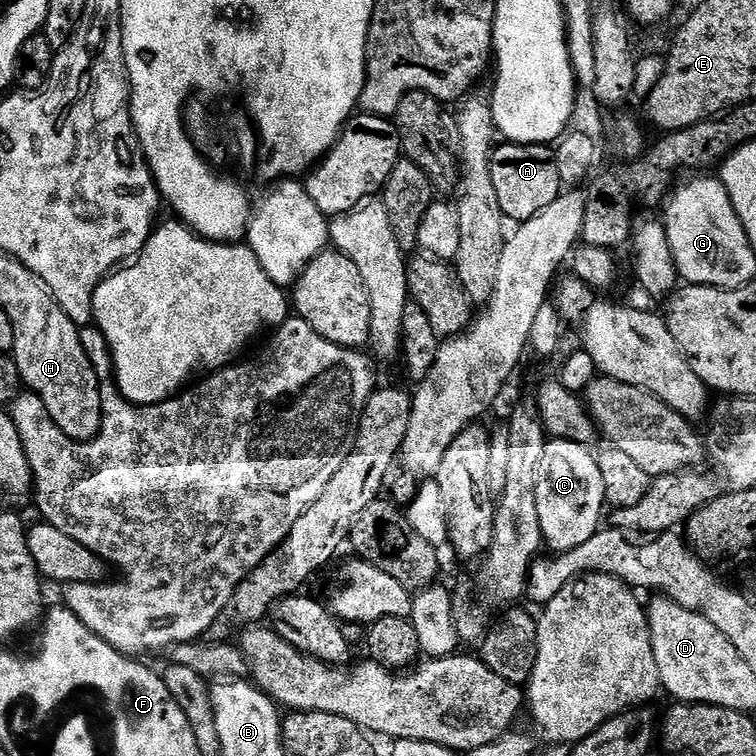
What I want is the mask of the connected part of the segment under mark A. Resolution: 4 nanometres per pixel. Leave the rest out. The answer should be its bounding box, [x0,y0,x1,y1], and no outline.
[488,142,562,222]

